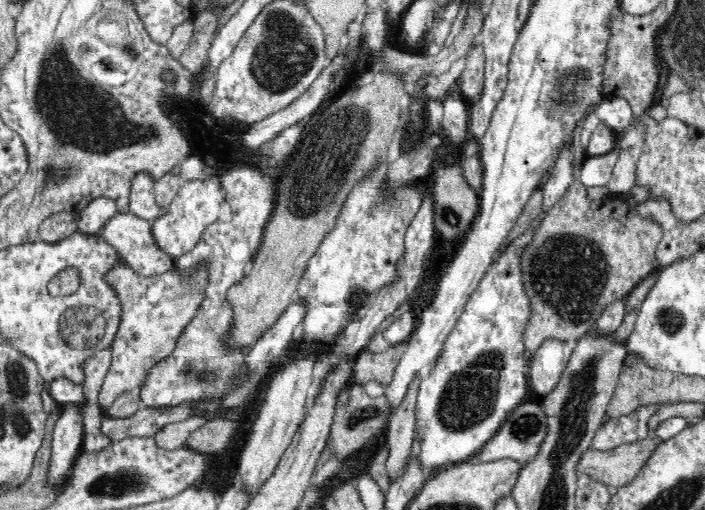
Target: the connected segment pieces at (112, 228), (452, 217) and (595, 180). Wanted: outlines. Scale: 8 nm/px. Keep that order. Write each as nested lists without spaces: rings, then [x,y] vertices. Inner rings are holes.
[[[117,212],[113,218],[110,218],[110,220],[104,224],[104,228],[102,228],[98,236],[110,244],[110,246],[114,247],[116,251],[121,254],[125,262],[140,276],[164,274],[166,270],[175,267],[176,258],[170,256],[167,252],[162,252],[156,246],[154,235],[152,235],[151,222],[139,218],[139,216],[131,212]]]
[[[444,164],[442,172],[436,172],[436,176],[432,175],[432,177],[436,233],[456,247],[457,242],[469,232],[479,212],[479,193],[472,190],[472,187],[466,183],[459,164]]]
[[[613,149],[605,156],[586,158],[579,169],[578,179],[587,186],[588,190],[604,191],[619,154],[619,150]]]

